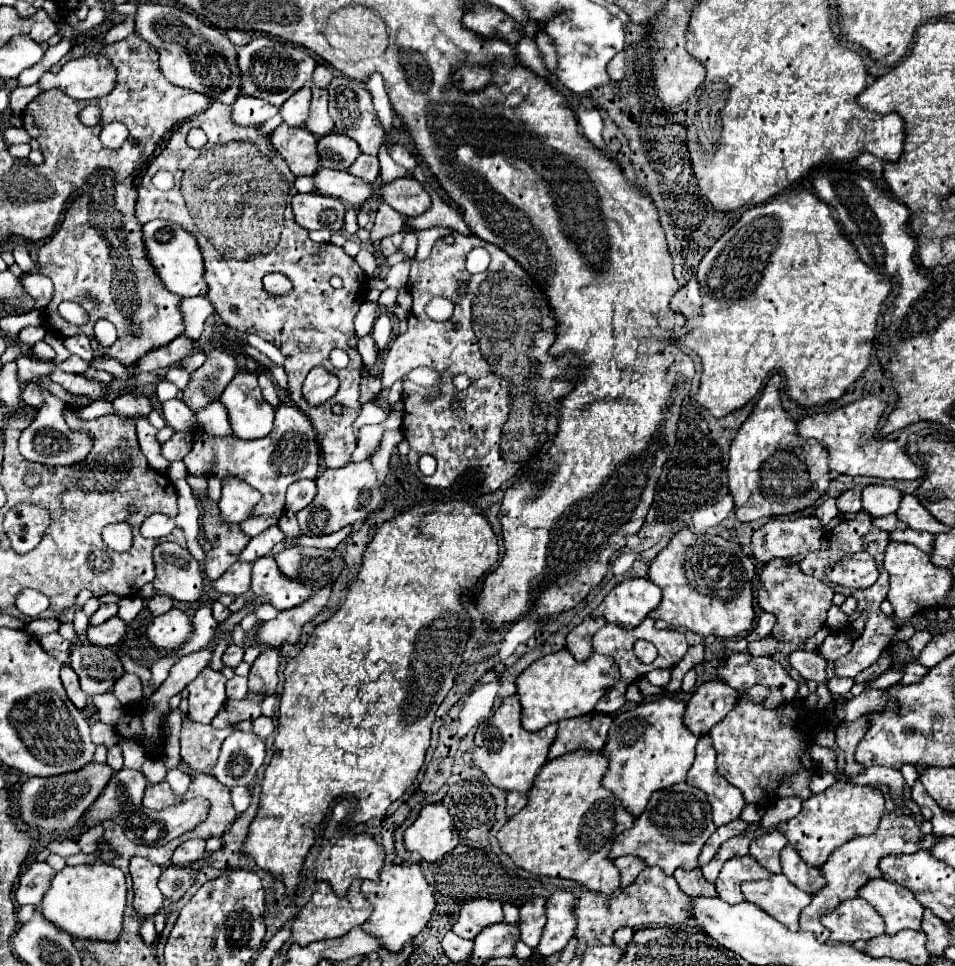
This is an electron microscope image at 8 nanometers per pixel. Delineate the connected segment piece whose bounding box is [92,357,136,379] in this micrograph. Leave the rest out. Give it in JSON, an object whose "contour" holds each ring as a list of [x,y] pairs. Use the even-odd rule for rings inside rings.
{"contour":[[[94,357],[92,359],[92,367],[96,367],[96,369],[102,369],[102,371],[108,371],[110,375],[114,375],[114,377],[120,377],[120,379],[126,379],[126,377],[130,377],[130,375],[136,375],[136,369],[122,369],[120,365],[118,365],[118,361],[116,359],[110,359],[110,357]]]}

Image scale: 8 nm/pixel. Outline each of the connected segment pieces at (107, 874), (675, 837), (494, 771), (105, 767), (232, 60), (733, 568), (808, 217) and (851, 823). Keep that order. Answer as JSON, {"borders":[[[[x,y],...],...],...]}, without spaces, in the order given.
{"borders":[[[[96,861],[92,865],[64,867],[52,879],[48,893],[42,899],[42,915],[52,925],[64,929],[74,939],[118,941],[122,933],[122,919],[126,909],[126,883],[124,873],[110,863]]],[[[676,783],[668,789],[652,793],[648,807],[634,819],[634,827],[620,833],[612,845],[612,857],[620,855],[638,855],[646,861],[648,867],[658,865],[666,875],[672,875],[678,867],[682,869],[696,869],[698,867],[698,855],[708,841],[708,837],[714,833],[716,825],[712,821],[712,809],[708,805],[708,799],[700,789]]],[[[506,697],[492,715],[492,719],[486,719],[476,731],[476,749],[472,759],[490,779],[490,783],[504,791],[528,791],[532,787],[534,777],[548,761],[548,747],[552,745],[558,731],[558,725],[552,723],[544,731],[530,733],[522,727],[520,715],[522,707],[518,697]]],[[[90,761],[88,765],[84,765],[84,769],[78,769],[76,773],[62,773],[56,777],[30,777],[20,787],[22,819],[36,829],[48,829],[48,831],[72,829],[80,821],[80,817],[86,813],[86,809],[102,793],[112,773],[114,771],[110,769],[108,763]]],[[[138,5],[136,33],[156,47],[160,73],[174,85],[204,93],[210,99],[218,99],[232,105],[240,93],[240,69],[236,65],[236,49],[218,27],[206,25],[194,15],[170,5]]],[[[688,527],[680,529],[670,543],[654,557],[650,565],[648,579],[656,583],[662,589],[662,601],[660,605],[650,613],[652,619],[664,619],[670,625],[686,627],[692,633],[698,633],[702,637],[714,635],[720,639],[738,637],[744,631],[752,629],[754,623],[754,597],[752,597],[752,577],[754,577],[754,563],[752,557],[744,555],[742,547],[726,541],[718,535],[696,535]]],[[[808,191],[782,193],[774,199],[770,199],[768,203],[746,209],[742,213],[742,217],[736,221],[736,225],[732,225],[708,249],[708,253],[702,257],[702,261],[698,265],[696,275],[698,275],[700,289],[704,295],[702,321],[696,329],[692,329],[690,333],[686,333],[682,337],[682,343],[688,345],[692,351],[696,351],[702,359],[704,369],[702,369],[702,379],[700,379],[700,389],[698,389],[696,401],[702,407],[706,407],[714,417],[724,417],[724,415],[732,413],[734,409],[740,409],[742,405],[746,405],[760,391],[762,381],[770,373],[782,373],[786,377],[786,387],[788,387],[788,395],[792,397],[792,401],[796,401],[802,407],[814,407],[814,405],[822,405],[822,403],[830,403],[834,399],[840,399],[846,393],[846,389],[870,367],[870,353],[874,347],[878,317],[880,317],[884,301],[888,299],[888,295],[892,291],[892,281],[888,275],[880,275],[862,262],[858,251],[850,243],[850,239],[840,231],[834,209],[828,207],[824,201],[820,201],[814,193],[808,193]]],[[[836,781],[826,791],[806,799],[802,803],[802,813],[798,813],[790,821],[784,821],[780,825],[780,831],[786,833],[788,843],[798,849],[798,853],[808,865],[822,867],[832,855],[832,851],[842,847],[852,837],[874,833],[878,829],[884,811],[886,803],[884,803],[884,793],[880,789]]]]}

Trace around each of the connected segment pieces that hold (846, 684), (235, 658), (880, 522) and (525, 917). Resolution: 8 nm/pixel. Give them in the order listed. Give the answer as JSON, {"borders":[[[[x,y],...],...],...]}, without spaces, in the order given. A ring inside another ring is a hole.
{"borders":[[[[832,677],[832,679],[828,679],[828,691],[832,695],[846,695],[852,685],[854,685],[854,679],[848,679],[848,677]]],[[[232,643],[232,645],[224,651],[224,657],[226,657],[226,659],[224,659],[224,663],[228,663],[228,665],[236,667],[236,665],[242,661],[242,657],[244,657],[244,649]]],[[[884,515],[884,517],[876,517],[874,521],[874,527],[882,529],[882,531],[896,531],[896,529],[906,529],[908,525],[904,525],[904,521],[900,521],[896,515]]],[[[534,897],[520,907],[520,939],[528,947],[536,947],[540,943],[546,921],[546,901],[546,897]]]]}

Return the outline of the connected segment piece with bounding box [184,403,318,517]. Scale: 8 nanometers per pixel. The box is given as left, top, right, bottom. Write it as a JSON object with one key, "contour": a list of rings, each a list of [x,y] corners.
{"contour":[[[280,403],[276,407],[274,429],[262,439],[240,439],[234,435],[214,437],[202,429],[192,431],[192,449],[184,457],[188,475],[192,477],[216,477],[220,481],[228,477],[238,477],[250,487],[262,493],[262,501],[254,505],[252,515],[274,515],[282,517],[284,513],[284,495],[290,483],[298,479],[316,479],[318,475],[318,443],[314,427],[308,417],[298,411],[294,405]]]}

